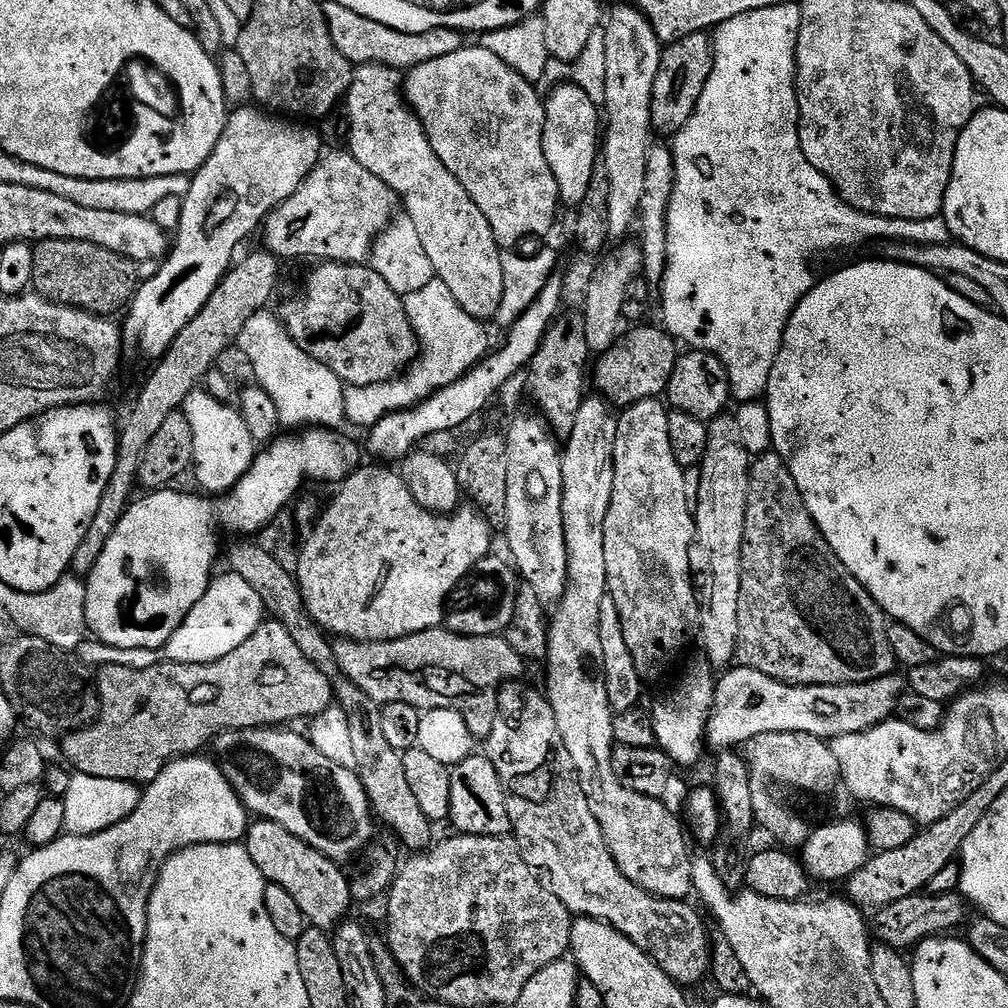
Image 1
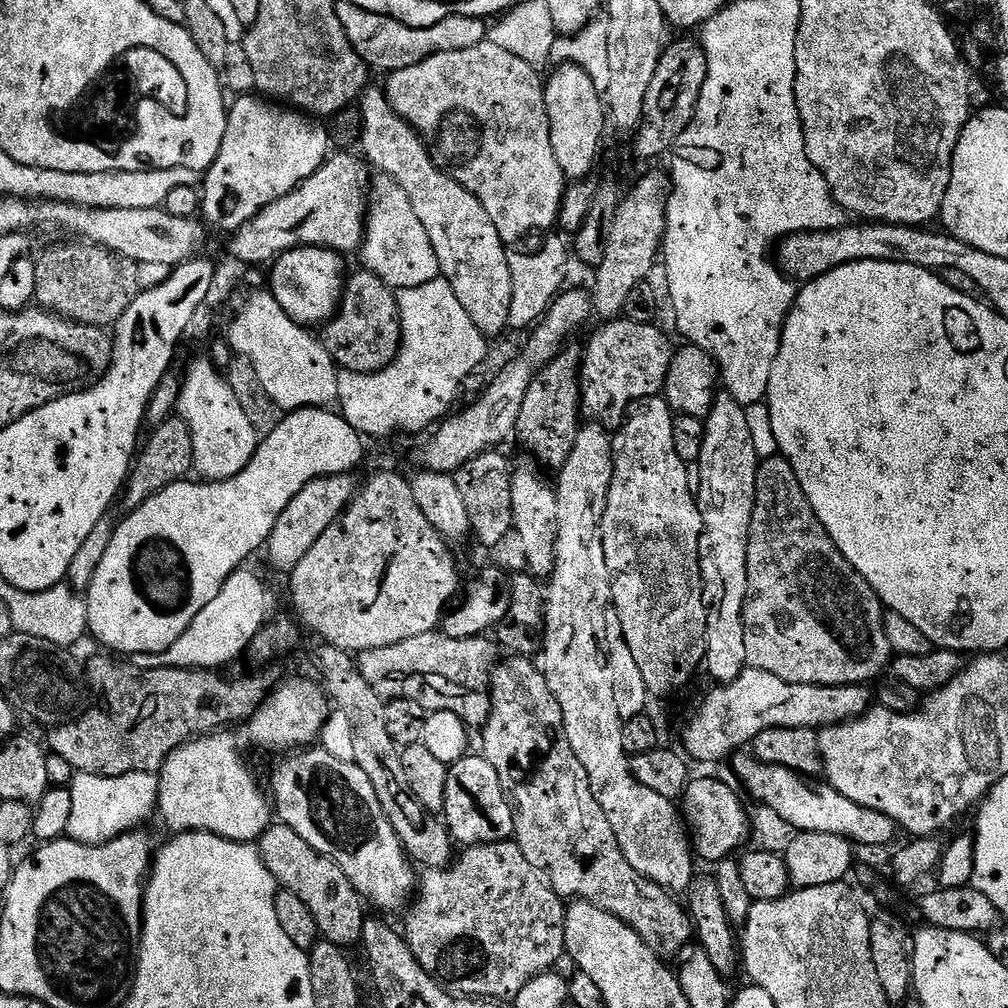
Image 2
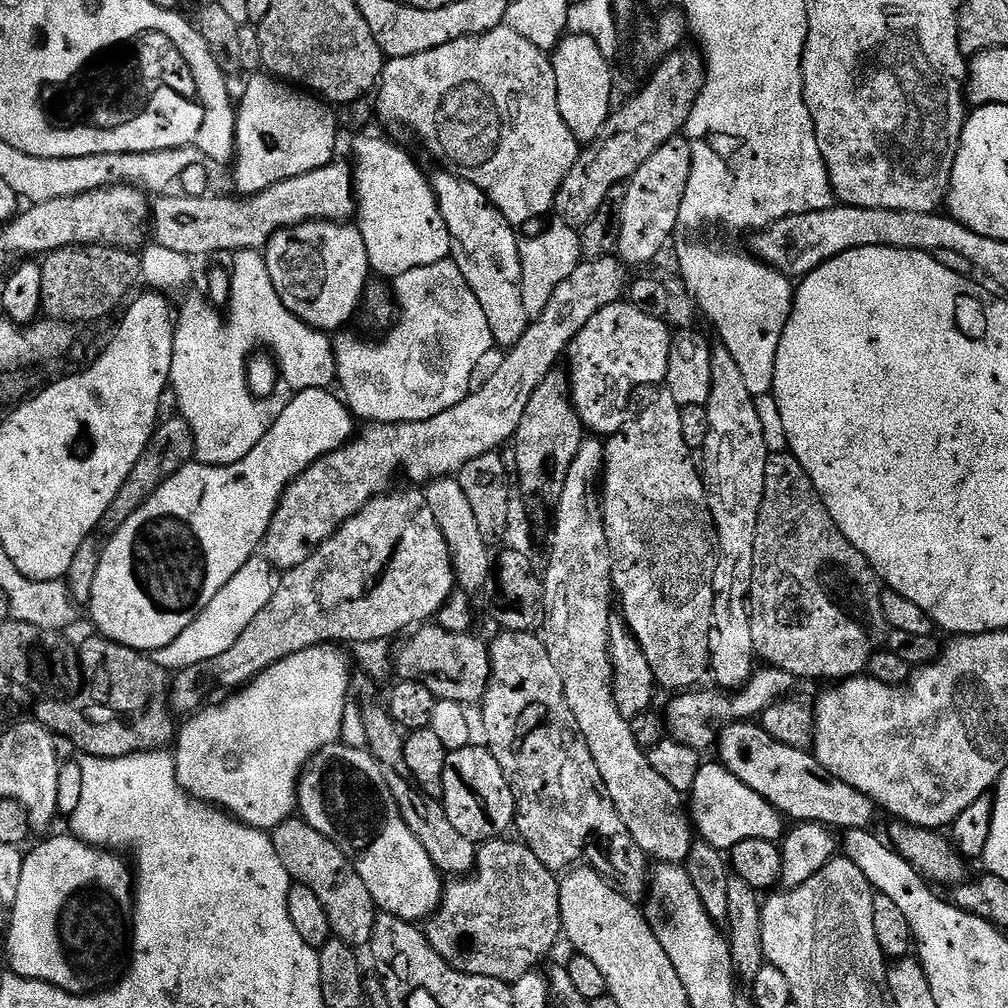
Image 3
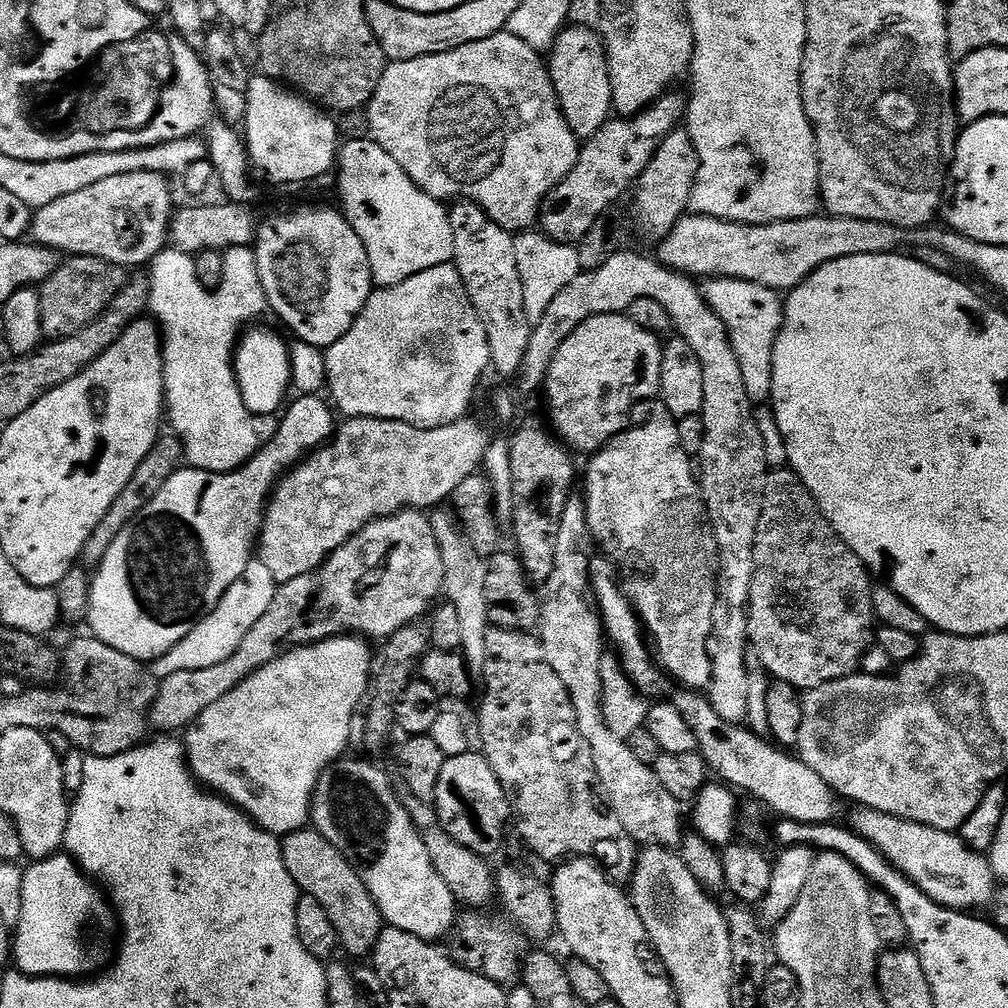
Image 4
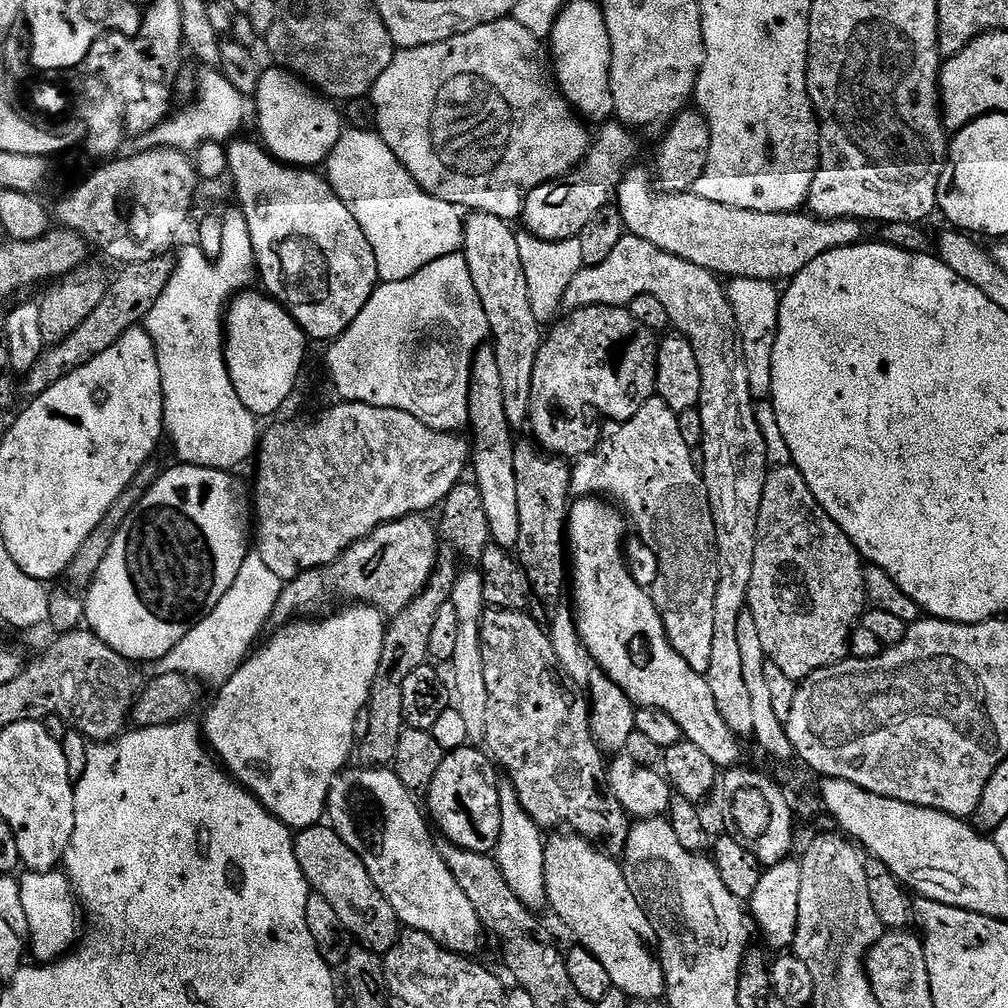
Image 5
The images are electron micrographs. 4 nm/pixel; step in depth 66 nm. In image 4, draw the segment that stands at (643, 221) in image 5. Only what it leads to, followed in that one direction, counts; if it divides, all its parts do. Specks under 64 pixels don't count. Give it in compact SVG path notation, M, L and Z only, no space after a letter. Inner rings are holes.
M684 214L673 225L671 232L659 241L660 263L693 278L729 278L752 280L784 294L797 288L805 278L814 274L826 262L854 254L899 253L903 244L912 248L934 246L950 258L964 264L983 265L986 260L985 245L967 240L957 232L941 226L925 226L905 230L862 218L846 218L831 214L805 216L798 220L777 220L774 224L739 224L714 216Z

